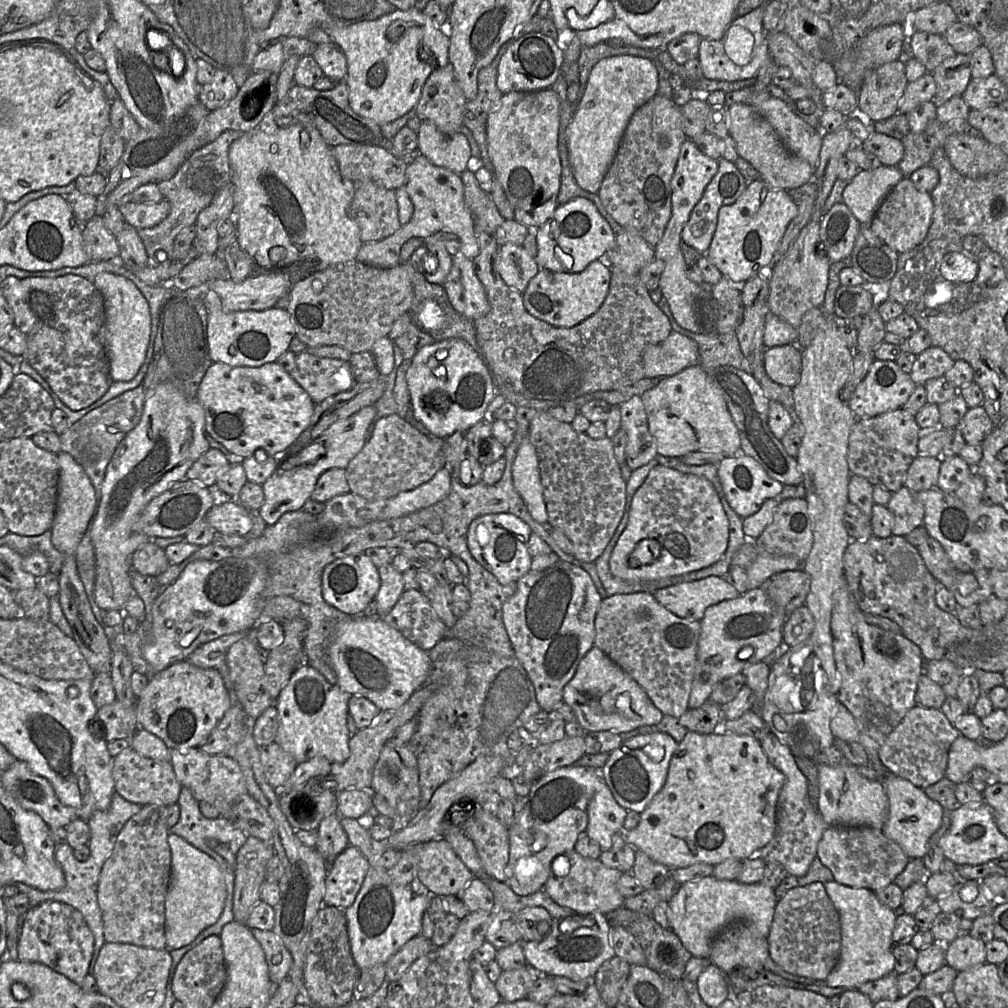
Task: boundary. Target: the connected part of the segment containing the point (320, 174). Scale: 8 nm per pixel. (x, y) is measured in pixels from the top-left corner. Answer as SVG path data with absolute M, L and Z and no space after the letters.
M297 123L297 124L293 124L288 127L284 127L284 128L280 128L280 127L278 127L278 128L261 128L261 127L266 127L266 125L260 126L252 131L243 133L242 136L240 138L238 138L237 140L235 140L229 148L229 161L230 161L230 165L231 165L231 169L232 169L232 181L235 186L234 217L235 217L235 227L237 230L237 240L238 240L241 248L253 259L254 264L255 264L255 272L269 271L272 269L282 269L284 267L287 267L289 265L291 265L295 262L299 262L299 261L315 261L316 262L316 271L321 271L321 270L324 270L333 265L345 263L345 262L352 261L352 260L357 260L356 257L357 257L359 249L361 248L361 246L363 244L363 241L361 240L361 231L360 231L359 225L349 216L349 207L350 207L350 204L352 202L354 194L355 194L355 187L354 187L354 183L351 180L344 177L342 175L342 173L340 172L338 162L333 153L333 147L329 146L325 142L323 137L321 136L320 132L314 126L312 126L310 124Z

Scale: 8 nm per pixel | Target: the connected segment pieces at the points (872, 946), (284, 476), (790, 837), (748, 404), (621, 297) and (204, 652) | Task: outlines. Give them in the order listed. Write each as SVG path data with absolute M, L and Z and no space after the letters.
M836 881L823 883L827 895L838 912L841 924L841 950L838 963L825 979L830 987L858 987L870 980L882 978L894 968L892 933L895 911L881 903L875 892L853 888Z
M375 404L366 406L355 414L333 423L323 434L305 444L295 454L287 454L287 449L279 457L276 470L262 484L265 499L259 514L267 525L274 525L287 512L300 510L310 499L322 473L332 468L345 469L348 466L363 448L367 429L376 412Z
M768 731L759 741L769 762L784 773L785 783L779 792L776 804L775 834L756 855L764 859L766 863L780 863L788 875L803 876L817 856L817 845L828 824L816 804L811 801L807 778L799 769L790 748L782 743L772 731Z
M730 365L718 366L707 372L713 384L721 391L731 417L738 429L741 453L755 459L767 475L783 485L803 483L796 458L785 450L781 440L776 438L768 426L768 412L771 400L754 377Z
M476 231L476 238L479 253L473 258L474 269L485 289L490 310L473 322L480 354L489 366L496 385L497 382L510 382L514 390L526 398L565 403L590 392L630 386L645 377L642 363L645 348L664 341L672 327L667 316L652 301L639 274L628 274L620 268L609 266L610 287L599 310L573 327L555 327L528 313L522 293L503 281L495 268L499 244L493 236L484 231Z
M240 631L220 636L214 640L206 642L196 648L188 657L187 661L201 668L214 668L218 670L224 680L231 704L237 702L237 696L229 675L229 669L226 663L226 653L229 647L247 635L248 631Z

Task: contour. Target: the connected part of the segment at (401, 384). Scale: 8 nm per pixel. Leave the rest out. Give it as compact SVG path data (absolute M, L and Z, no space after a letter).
M404 359L398 367L395 385L393 389L394 399L397 404L397 414L407 420L419 432L426 435L427 438L440 448L444 443L445 438L440 438L431 433L421 422L415 419L412 406L409 410L409 388L407 384L406 374L410 367L412 359Z

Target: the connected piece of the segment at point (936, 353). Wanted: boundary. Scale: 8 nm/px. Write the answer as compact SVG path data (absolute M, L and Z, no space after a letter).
M931 346L917 355L910 377L916 385L939 378L952 368L954 361L941 348Z

